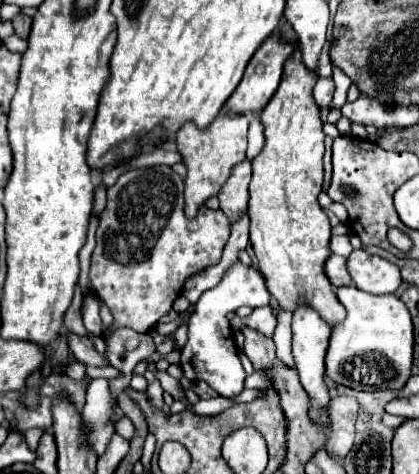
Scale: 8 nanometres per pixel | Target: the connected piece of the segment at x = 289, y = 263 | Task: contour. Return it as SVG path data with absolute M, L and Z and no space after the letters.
M294 52L284 66L278 90L262 110L264 148L252 162L250 180L250 244L258 256L268 290L280 308L294 312L304 298L334 328L344 320L346 312L324 272L326 260L332 254L332 234L328 216L318 204L324 182L324 132L320 108L316 108L312 96L316 80L318 76L304 68L300 52Z

